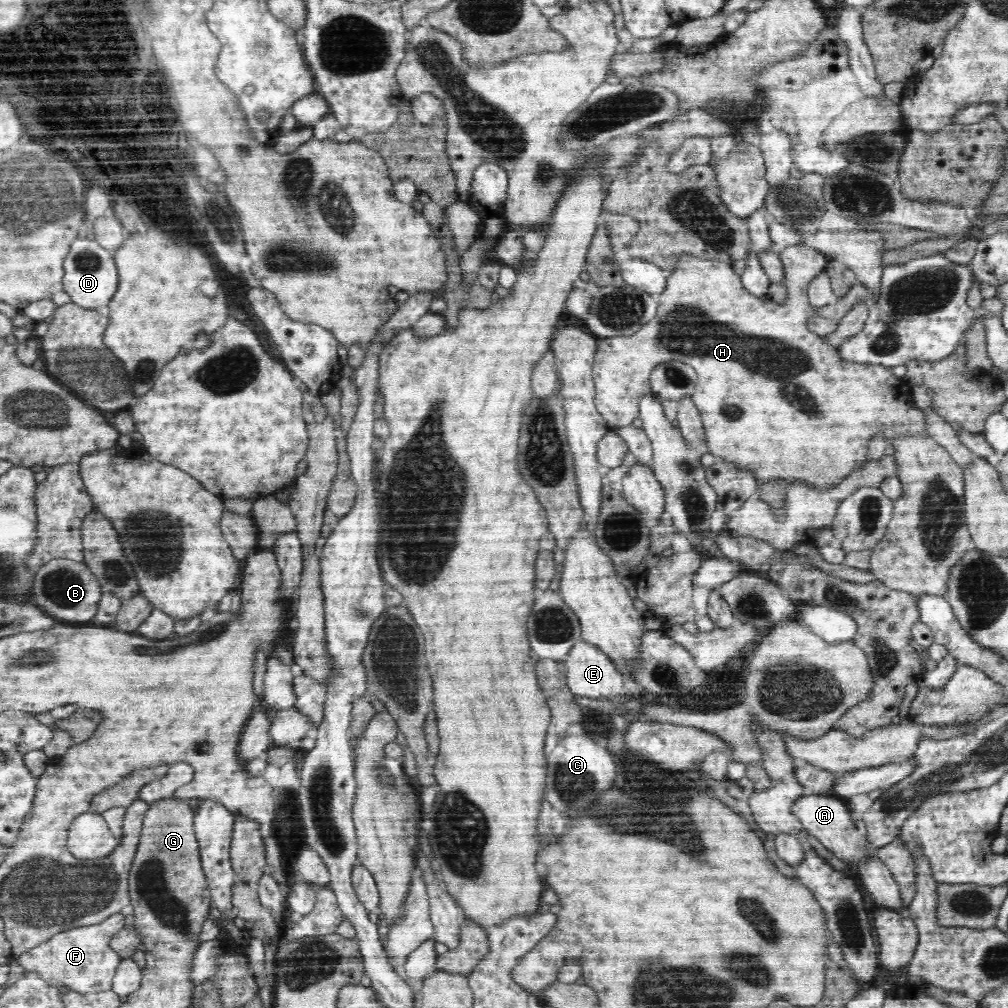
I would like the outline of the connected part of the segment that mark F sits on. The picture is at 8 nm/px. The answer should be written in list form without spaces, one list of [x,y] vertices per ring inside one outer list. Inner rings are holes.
[[[114,913],[103,922],[92,926],[74,928],[52,936],[50,940],[28,949],[18,956],[18,962],[28,972],[38,972],[44,981],[58,980],[69,989],[82,994],[97,993],[113,988],[113,978],[123,959],[110,948],[112,938],[124,929],[125,913]]]

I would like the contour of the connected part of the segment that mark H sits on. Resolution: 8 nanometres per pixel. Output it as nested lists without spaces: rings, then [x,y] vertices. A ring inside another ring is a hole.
[[[794,244],[778,250],[782,265],[784,266],[784,285],[786,285],[786,300],[782,303],[773,302],[770,297],[756,297],[743,287],[741,275],[734,273],[733,265],[726,264],[717,260],[704,260],[694,257],[688,253],[682,253],[675,264],[674,270],[668,272],[667,283],[663,291],[658,294],[657,315],[650,320],[648,324],[634,333],[632,336],[617,336],[614,338],[600,338],[593,362],[593,383],[595,384],[595,406],[598,413],[605,419],[605,422],[611,429],[613,427],[624,427],[632,424],[634,420],[640,416],[640,398],[648,396],[651,393],[650,378],[652,370],[659,364],[671,360],[677,360],[686,363],[697,372],[698,383],[694,393],[691,395],[699,416],[702,417],[703,434],[702,439],[706,440],[707,450],[717,458],[723,459],[726,462],[734,462],[734,465],[740,465],[742,469],[748,469],[754,473],[754,477],[758,480],[769,481],[770,479],[786,479],[790,484],[796,481],[802,481],[816,487],[816,489],[825,489],[833,487],[839,483],[846,475],[860,468],[864,462],[868,462],[868,447],[870,438],[878,432],[884,432],[885,440],[888,440],[886,447],[888,448],[898,436],[904,433],[920,433],[926,435],[926,416],[922,410],[919,410],[910,401],[911,386],[905,380],[893,375],[891,367],[882,365],[866,365],[858,363],[850,363],[842,360],[837,355],[836,347],[824,342],[823,337],[811,331],[808,326],[808,320],[815,317],[816,309],[809,303],[808,284],[810,281],[822,271],[830,261],[825,254],[814,248],[808,248],[803,244]]]

